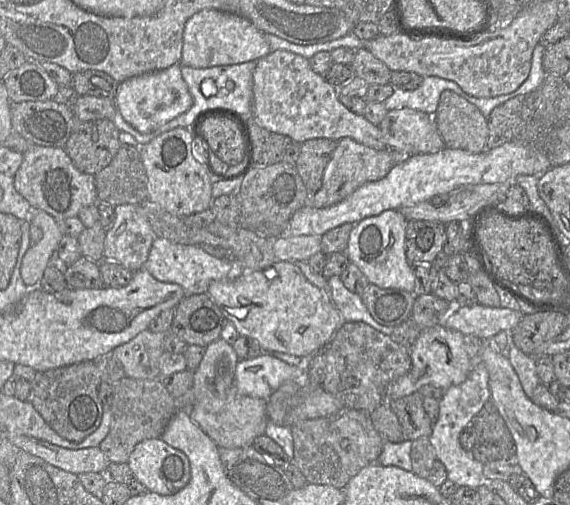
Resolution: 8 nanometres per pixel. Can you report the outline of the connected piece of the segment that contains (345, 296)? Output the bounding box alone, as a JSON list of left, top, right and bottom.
[327,276,394,336]

